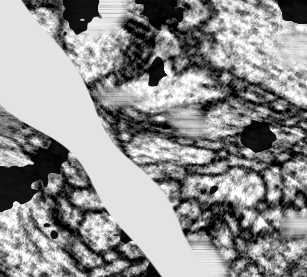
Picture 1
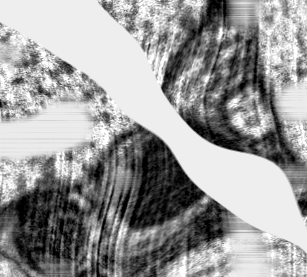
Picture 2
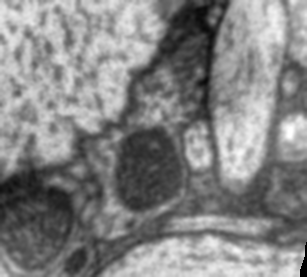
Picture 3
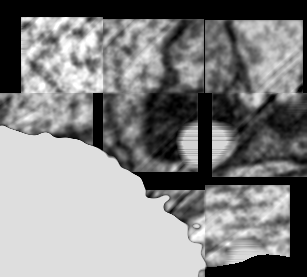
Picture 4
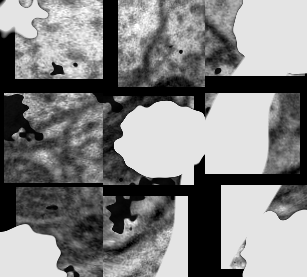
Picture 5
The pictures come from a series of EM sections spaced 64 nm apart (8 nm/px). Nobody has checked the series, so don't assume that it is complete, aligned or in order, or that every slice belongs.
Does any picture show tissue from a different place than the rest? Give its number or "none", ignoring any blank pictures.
1

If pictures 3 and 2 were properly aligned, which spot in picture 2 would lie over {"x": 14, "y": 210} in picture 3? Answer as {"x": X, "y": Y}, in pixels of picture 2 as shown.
{"x": 32, "y": 214}

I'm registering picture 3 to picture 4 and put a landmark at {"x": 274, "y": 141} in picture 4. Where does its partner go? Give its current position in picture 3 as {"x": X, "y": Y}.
{"x": 218, "y": 199}

